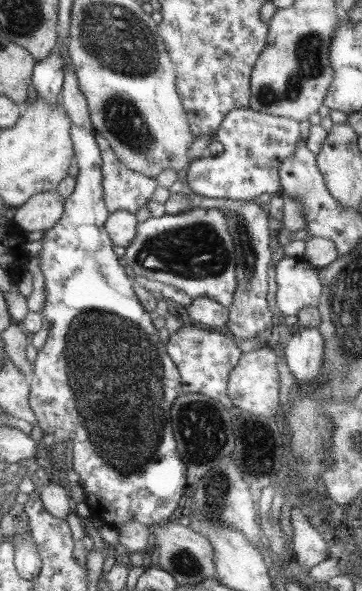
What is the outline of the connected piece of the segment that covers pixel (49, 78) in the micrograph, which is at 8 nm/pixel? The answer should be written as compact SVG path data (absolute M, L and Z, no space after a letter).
M57 48L53 49L43 61L35 63L32 70L31 84L37 97L50 104L59 101L63 84L63 61L57 53Z

